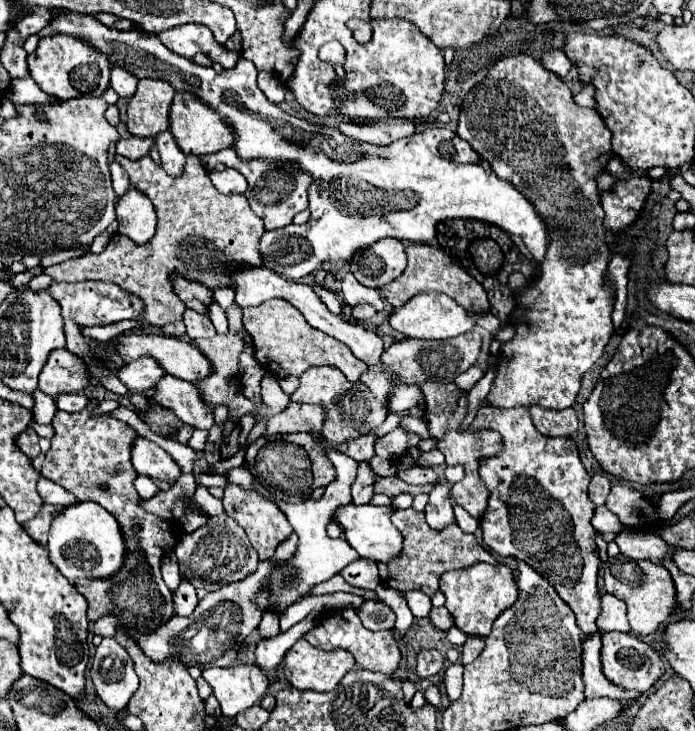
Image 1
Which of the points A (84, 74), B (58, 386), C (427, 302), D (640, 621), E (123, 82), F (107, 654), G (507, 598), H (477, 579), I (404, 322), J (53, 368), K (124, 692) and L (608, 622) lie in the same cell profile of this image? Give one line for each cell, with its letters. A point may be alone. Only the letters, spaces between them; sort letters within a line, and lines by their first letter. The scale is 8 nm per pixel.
A
B J
C I
D
E
F K
G H
L

